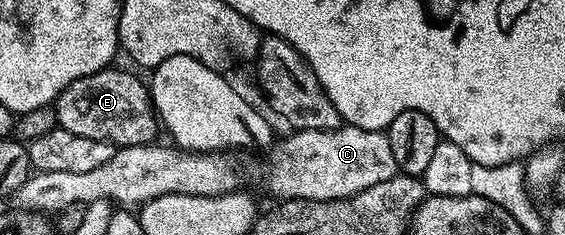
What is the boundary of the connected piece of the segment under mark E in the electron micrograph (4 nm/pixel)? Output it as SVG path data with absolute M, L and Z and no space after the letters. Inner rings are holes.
M116 68L99 69L94 75L86 75L74 83L70 83L70 87L61 91L60 96L54 102L57 126L74 135L83 135L86 139L102 139L113 147L147 145L155 142L157 140L158 118L156 108L152 106L149 86L145 82L143 85L134 74Z

